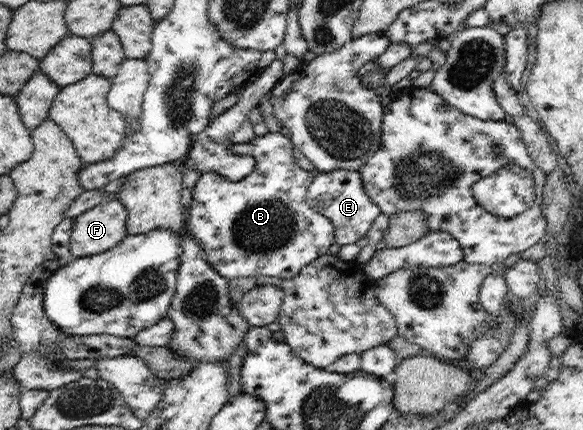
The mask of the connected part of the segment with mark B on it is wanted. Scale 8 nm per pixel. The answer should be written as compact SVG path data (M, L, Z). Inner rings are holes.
M270 131L262 136L257 135L249 142L234 143L232 153L244 157L245 162L253 165L254 169L251 171L251 174L239 179L237 182L231 182L224 176L217 174L214 170L206 170L205 172L201 172L196 185L192 188L192 202L191 207L186 212L187 218L184 228L188 228L190 233L199 241L199 245L203 247L203 251L207 254L207 259L211 266L213 266L213 269L228 281L247 276L267 276L281 280L294 278L303 267L319 258L319 256L326 254L329 251L329 247L335 243L333 223L324 214L321 214L316 209L312 209L306 201L306 192L308 191L309 185L313 182L314 177L311 171L304 170L295 163L293 149L294 144L290 138L279 132Z

